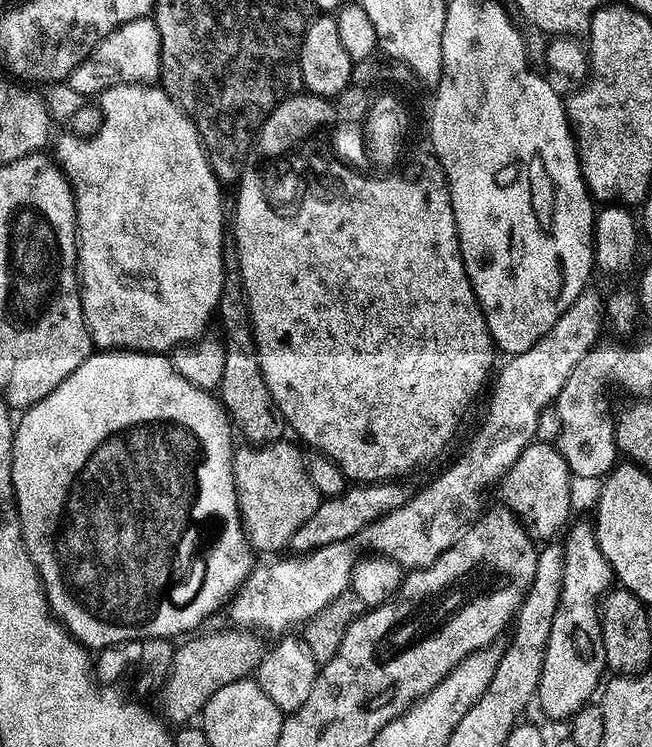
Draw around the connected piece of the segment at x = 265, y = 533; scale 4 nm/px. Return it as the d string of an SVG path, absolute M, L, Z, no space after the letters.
M289 442L263 446L237 447L232 469L236 479L236 501L240 503L240 519L248 533L249 543L257 553L287 549L294 530L318 510L320 491L310 480L306 456Z

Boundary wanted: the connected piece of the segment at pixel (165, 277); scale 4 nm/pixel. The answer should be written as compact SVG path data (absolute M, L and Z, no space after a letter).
M119 84L114 88L107 88L101 92L98 97L100 103L100 112L104 115L104 121L100 124L96 136L92 136L89 140L79 140L76 136L64 136L56 144L55 155L58 157L58 163L64 170L69 184L72 186L72 192L76 196L76 258L78 261L78 279L80 281L80 301L82 302L82 310L84 311L84 321L88 327L88 333L92 339L93 345L100 350L127 350L129 352L158 352L161 354L171 353L172 349L177 348L179 344L186 344L196 339L205 331L204 328L208 324L208 319L213 319L214 313L217 311L220 303L220 295L222 294L222 282L224 281L224 259L222 258L222 242L226 225L224 225L224 204L220 201L220 191L222 185L216 176L210 170L208 165L208 156L204 153L204 147L200 144L200 135L196 132L196 127L192 125L192 120L186 113L180 109L168 95L164 93L164 89L159 86L149 86L147 84Z

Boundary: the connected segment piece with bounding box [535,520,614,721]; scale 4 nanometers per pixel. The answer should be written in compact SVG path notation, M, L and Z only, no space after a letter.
M584 520L574 524L567 529L562 540L562 590L558 610L554 610L554 626L550 626L550 638L535 695L538 704L540 700L541 710L550 719L564 721L589 703L601 687L600 675L606 672L606 650L602 646L600 606L614 584L614 573L606 554L602 554L598 546L595 527Z

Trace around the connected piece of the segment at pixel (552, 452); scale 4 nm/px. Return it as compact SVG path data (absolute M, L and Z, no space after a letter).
M533 442L527 444L522 454L518 454L514 466L510 466L508 473L500 481L498 491L500 491L501 498L504 499L501 500L503 507L520 521L520 525L527 530L533 541L548 542L556 538L556 535L559 537L569 523L568 515L572 512L572 484L574 485L572 471L568 468L566 458L562 458L560 449L551 444Z

